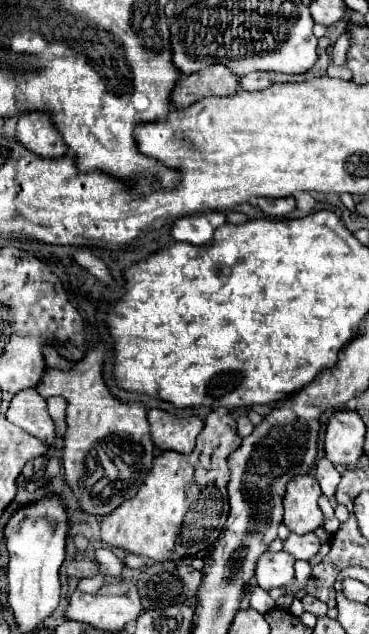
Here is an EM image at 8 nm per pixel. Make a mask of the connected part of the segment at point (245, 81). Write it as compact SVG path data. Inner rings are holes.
M256 71L240 77L240 87L244 91L262 91L262 89L268 89L270 85L272 85L272 73Z

